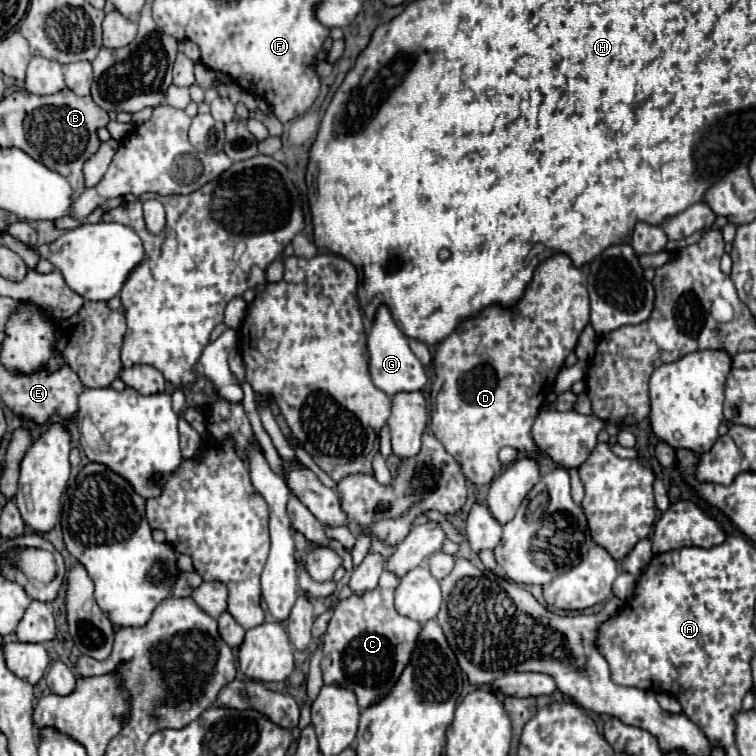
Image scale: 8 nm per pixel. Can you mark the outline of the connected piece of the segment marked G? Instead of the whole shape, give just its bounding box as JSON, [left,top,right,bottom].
[367,305,427,397]

